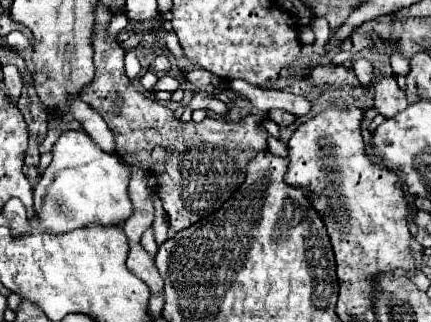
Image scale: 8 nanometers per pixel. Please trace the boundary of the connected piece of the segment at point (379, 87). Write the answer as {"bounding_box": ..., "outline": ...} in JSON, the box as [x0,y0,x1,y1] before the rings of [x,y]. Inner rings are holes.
{"bounding_box":[372,69,408,119],"outline":[[[374,69],[372,83],[374,83],[374,91],[376,91],[374,107],[376,107],[376,111],[382,113],[386,119],[394,117],[396,113],[400,113],[400,111],[404,111],[404,109],[408,107],[406,95],[404,95],[404,91],[398,89],[396,79],[394,79],[392,75],[384,75],[382,71]]]}

